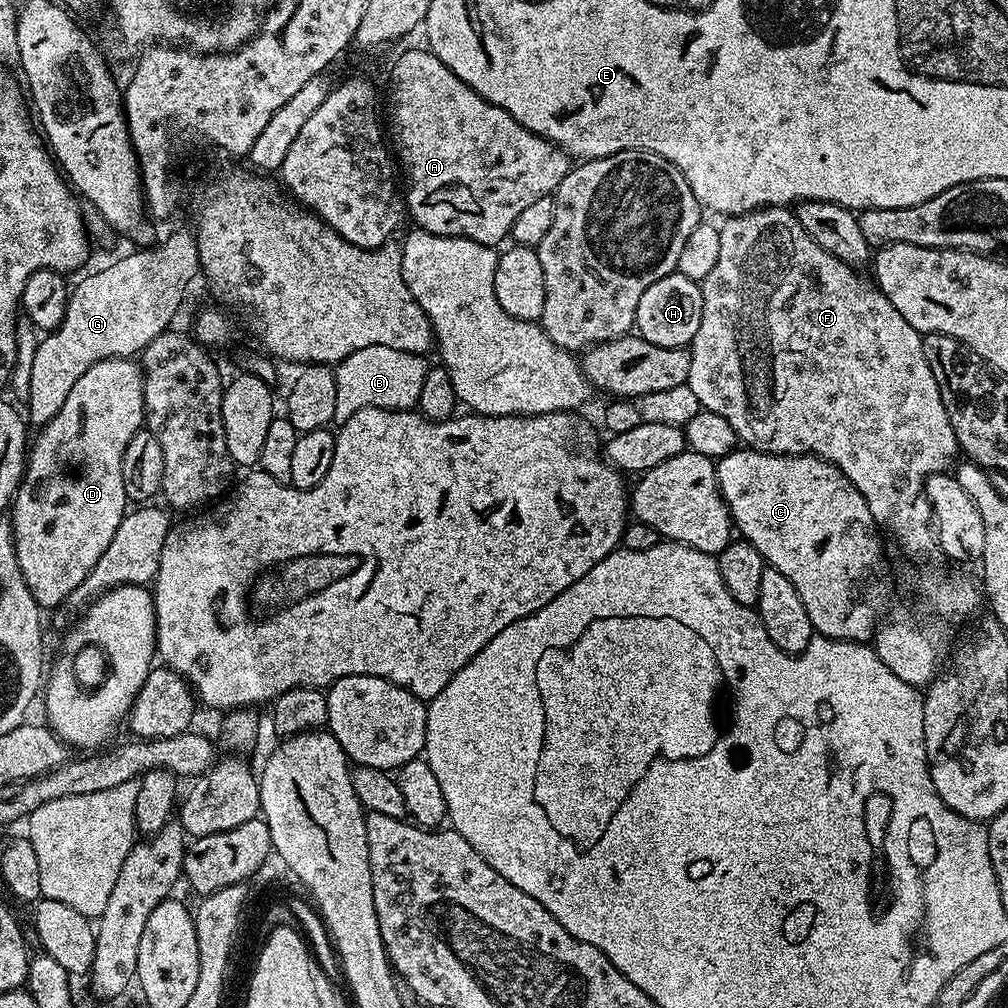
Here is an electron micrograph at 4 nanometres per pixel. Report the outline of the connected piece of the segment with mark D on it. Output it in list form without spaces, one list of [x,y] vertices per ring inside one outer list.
[[[132,358],[103,360],[90,366],[90,370],[74,382],[70,394],[66,394],[66,402],[62,402],[62,410],[39,429],[40,437],[33,444],[31,441],[24,479],[10,505],[10,519],[22,578],[41,609],[63,605],[90,570],[94,570],[106,546],[110,546],[114,530],[118,530],[124,513],[130,508],[126,486],[122,486],[122,454],[130,438],[143,428],[144,373],[139,363]]]

